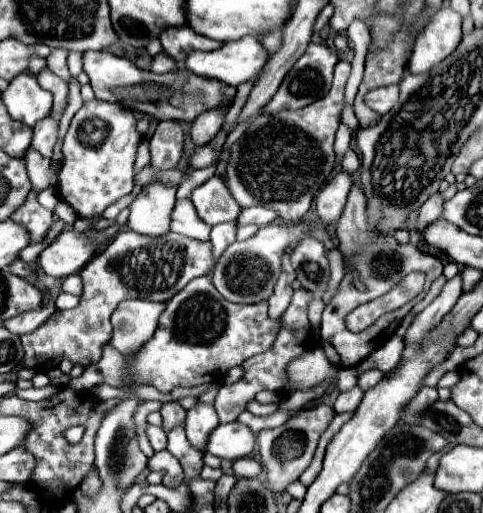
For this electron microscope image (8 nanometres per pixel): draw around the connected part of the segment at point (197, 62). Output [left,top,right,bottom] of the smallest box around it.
[184,36,266,86]

